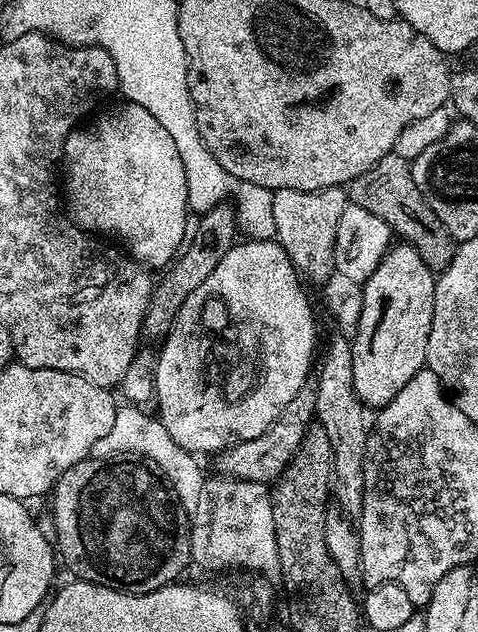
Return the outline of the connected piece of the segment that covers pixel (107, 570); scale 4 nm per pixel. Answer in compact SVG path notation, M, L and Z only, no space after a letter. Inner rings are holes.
M90 456L87 460L77 463L73 467L69 467L69 471L65 471L65 475L61 475L61 479L55 484L55 488L49 494L51 506L49 512L53 517L57 527L57 553L60 558L63 557L71 564L71 569L76 578L80 581L88 581L89 583L97 583L104 585L110 589L116 589L122 593L152 593L165 585L176 582L178 577L188 565L191 563L191 538L189 517L186 511L182 509L176 501L173 491L168 486L161 468L157 463L153 463L144 459L110 459L95 458Z

